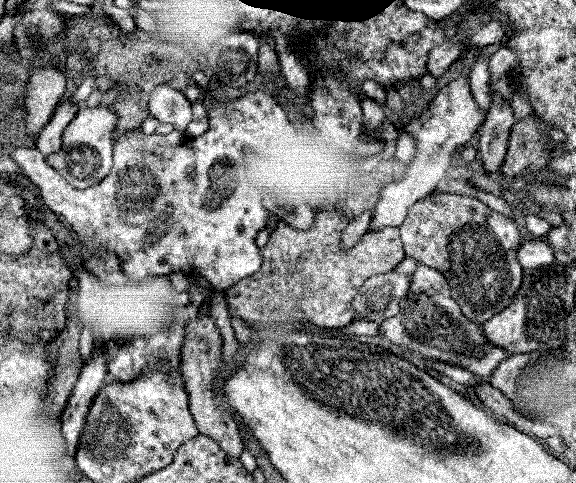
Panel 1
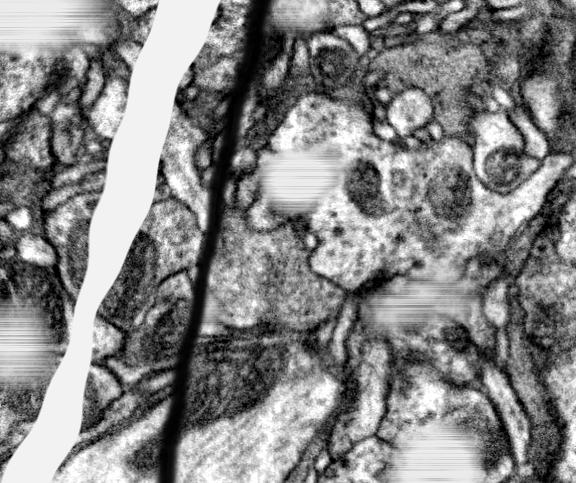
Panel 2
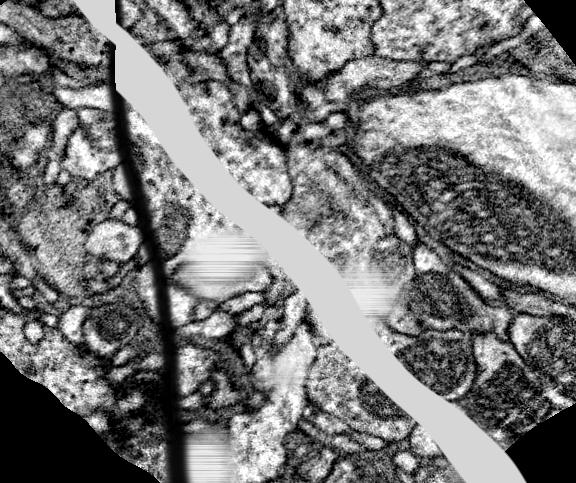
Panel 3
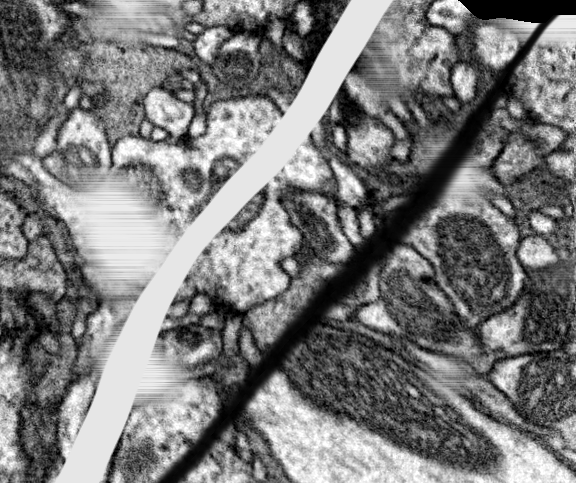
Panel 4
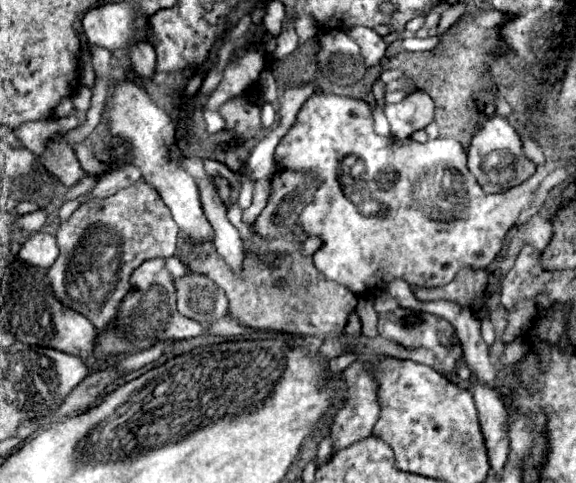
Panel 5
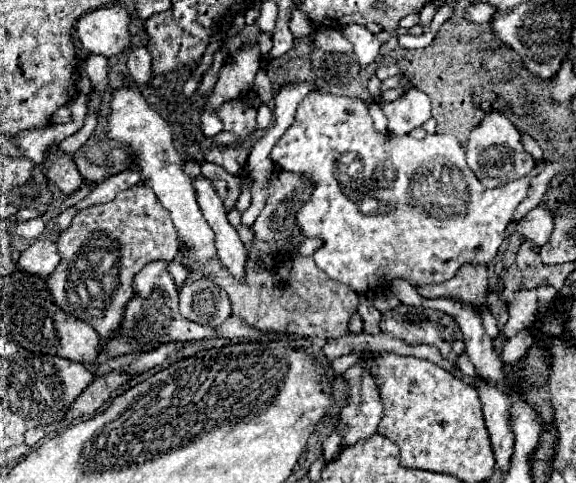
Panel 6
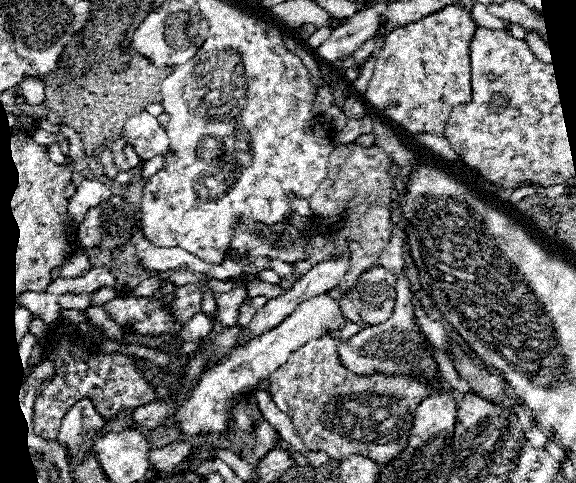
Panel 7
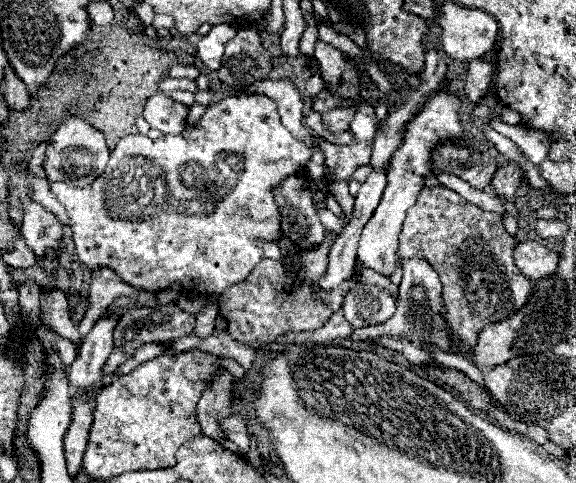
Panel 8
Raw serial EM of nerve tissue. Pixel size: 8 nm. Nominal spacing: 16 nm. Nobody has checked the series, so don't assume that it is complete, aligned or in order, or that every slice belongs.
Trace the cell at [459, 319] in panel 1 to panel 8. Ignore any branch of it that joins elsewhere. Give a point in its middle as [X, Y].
[418, 318]

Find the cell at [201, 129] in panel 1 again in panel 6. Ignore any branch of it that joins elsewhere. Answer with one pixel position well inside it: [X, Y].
[379, 122]

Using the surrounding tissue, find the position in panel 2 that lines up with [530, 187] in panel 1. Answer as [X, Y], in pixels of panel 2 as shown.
[20, 177]

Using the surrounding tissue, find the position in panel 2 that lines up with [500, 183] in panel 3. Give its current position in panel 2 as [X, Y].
[191, 426]

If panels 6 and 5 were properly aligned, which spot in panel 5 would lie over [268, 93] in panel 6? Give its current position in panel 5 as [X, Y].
[272, 93]

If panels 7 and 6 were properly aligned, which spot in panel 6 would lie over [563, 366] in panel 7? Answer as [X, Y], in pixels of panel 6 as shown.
[95, 472]

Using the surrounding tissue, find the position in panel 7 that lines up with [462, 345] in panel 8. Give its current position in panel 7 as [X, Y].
[431, 381]

